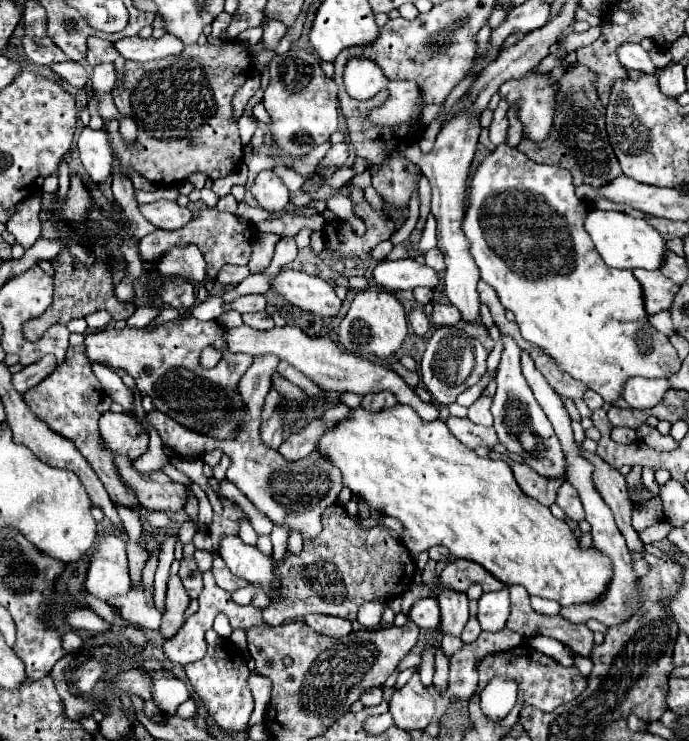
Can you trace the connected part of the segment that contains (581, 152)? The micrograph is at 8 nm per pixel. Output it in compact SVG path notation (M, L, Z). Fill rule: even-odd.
M578 62L572 64L558 80L558 110L554 114L550 138L546 138L546 142L526 142L526 138L522 138L522 142L518 144L518 150L534 162L566 168L574 178L574 186L590 184L598 188L622 174L620 164L608 142L604 126L606 108L596 94L596 80L598 76L592 70L586 70L586 66Z

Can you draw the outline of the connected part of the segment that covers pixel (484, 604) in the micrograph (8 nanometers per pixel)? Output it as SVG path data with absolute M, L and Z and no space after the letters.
M508 588L480 596L480 600L478 600L478 622L480 622L482 630L488 630L488 632L502 630L506 626L508 614L510 614Z

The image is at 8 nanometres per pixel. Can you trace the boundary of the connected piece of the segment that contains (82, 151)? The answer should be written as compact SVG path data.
M86 126L78 138L78 154L92 182L100 184L110 178L112 154L104 130L90 130Z

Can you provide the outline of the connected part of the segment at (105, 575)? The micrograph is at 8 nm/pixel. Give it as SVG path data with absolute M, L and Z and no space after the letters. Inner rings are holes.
M102 534L98 538L90 558L86 590L104 602L130 592L126 542L122 538L114 534Z

